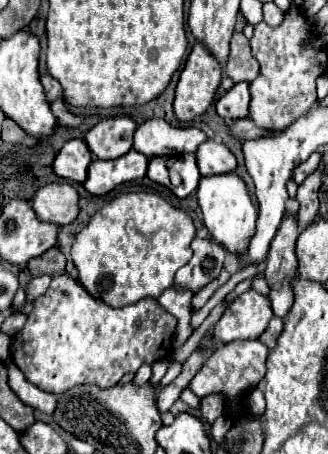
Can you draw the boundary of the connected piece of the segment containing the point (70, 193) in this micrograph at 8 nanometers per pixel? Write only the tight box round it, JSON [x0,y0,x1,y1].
[32,182,78,226]

